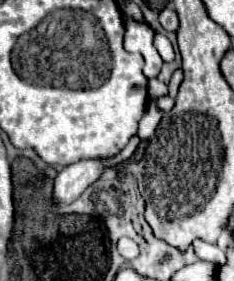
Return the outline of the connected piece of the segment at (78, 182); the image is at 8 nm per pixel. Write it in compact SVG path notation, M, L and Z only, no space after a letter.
M133 136L129 140L129 144L111 158L89 158L89 160L79 160L79 162L65 166L65 170L61 170L55 178L53 200L57 204L69 204L69 202L77 200L85 188L89 188L93 182L97 182L101 178L105 168L111 168L111 166L117 166L117 164L129 160L131 154L135 152L137 144L139 144L139 136Z

